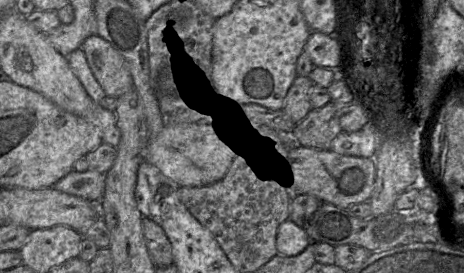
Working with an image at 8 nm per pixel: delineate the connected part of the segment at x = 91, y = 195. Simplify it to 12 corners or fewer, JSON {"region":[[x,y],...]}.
{"region":[[72,170],[56,190],[99,203],[106,175]]}

